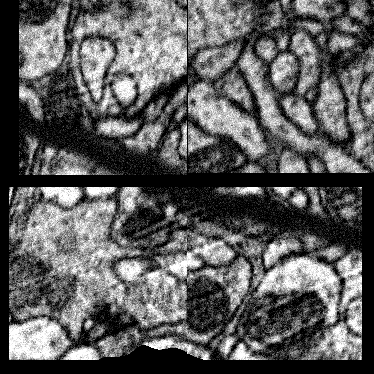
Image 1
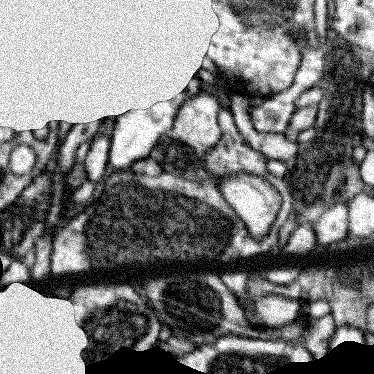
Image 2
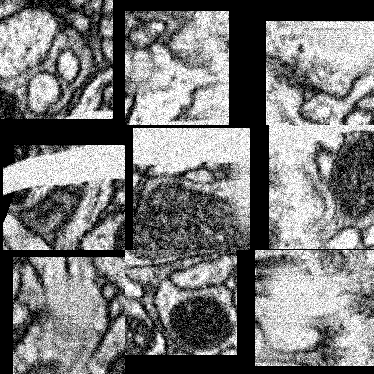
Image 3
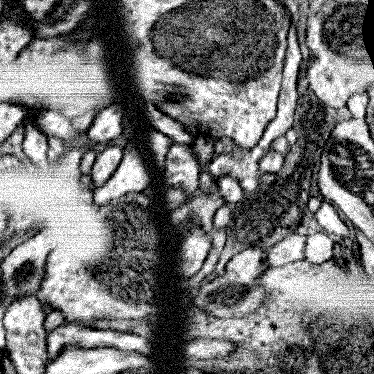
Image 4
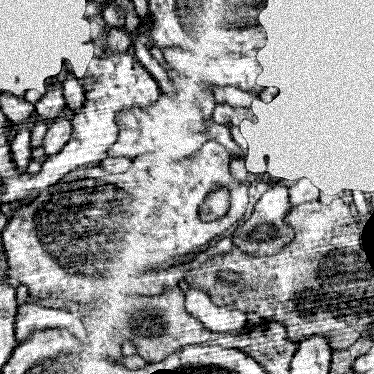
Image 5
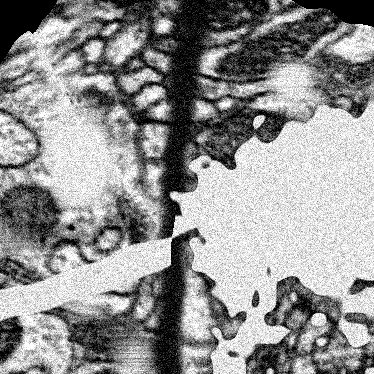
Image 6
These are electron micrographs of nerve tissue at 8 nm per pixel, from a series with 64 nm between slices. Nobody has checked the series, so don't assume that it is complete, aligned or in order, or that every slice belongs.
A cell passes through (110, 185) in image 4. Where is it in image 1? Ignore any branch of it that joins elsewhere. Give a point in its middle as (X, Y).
(220, 117)

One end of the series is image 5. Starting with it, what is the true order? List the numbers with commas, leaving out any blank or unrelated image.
5, 4, 3, 2, 6, 1

